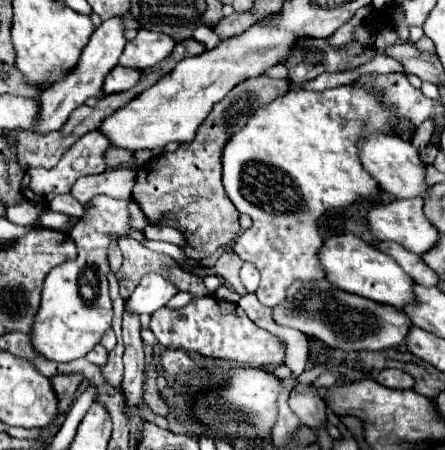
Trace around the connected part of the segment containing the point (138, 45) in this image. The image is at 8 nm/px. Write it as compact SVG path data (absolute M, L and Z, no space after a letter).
M139 30L135 40L127 42L119 58L119 64L145 70L167 58L173 52L173 46L175 40L169 38L167 34L159 34L153 30Z

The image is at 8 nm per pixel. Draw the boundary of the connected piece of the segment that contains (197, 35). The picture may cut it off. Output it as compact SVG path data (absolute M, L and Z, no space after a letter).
M197 26L197 32L193 32L193 38L197 40L197 42L203 42L207 48L211 48L211 46L215 46L217 42L219 42L219 38L213 34L213 30L211 28L207 28L207 26Z

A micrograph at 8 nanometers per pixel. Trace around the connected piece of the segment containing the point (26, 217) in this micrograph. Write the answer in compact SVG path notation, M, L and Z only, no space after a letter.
M21 202L19 206L13 206L7 210L7 218L15 224L27 226L33 224L35 220L39 220L39 216L43 214L45 206L43 204L35 204L35 202Z

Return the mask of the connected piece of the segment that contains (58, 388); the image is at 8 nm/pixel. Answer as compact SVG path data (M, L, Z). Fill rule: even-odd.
M55 374L51 378L51 382L53 382L53 388L55 388L57 398L61 402L61 414L67 414L67 410L73 404L75 392L77 392L77 388L83 382L83 376L81 374L79 376L77 374Z

